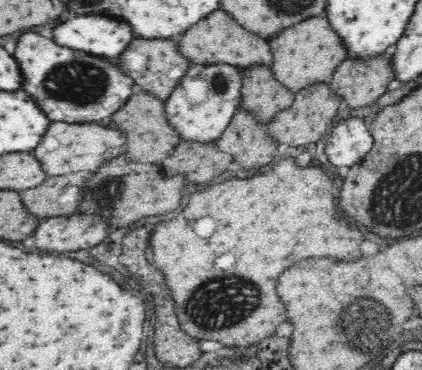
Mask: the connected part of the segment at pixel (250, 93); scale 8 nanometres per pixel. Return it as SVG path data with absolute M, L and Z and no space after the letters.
M249 67L245 69L241 101L238 101L236 111L248 112L257 123L265 125L274 115L291 107L294 95L271 79L267 67Z

